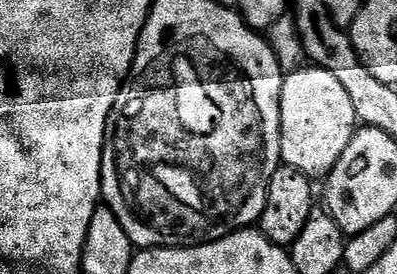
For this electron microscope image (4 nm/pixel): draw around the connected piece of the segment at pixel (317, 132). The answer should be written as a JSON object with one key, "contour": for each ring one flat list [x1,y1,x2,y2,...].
{"contour":[[302,66,281,81,281,162,310,178,328,177,351,142,359,121,355,106,335,74,316,66]]}

